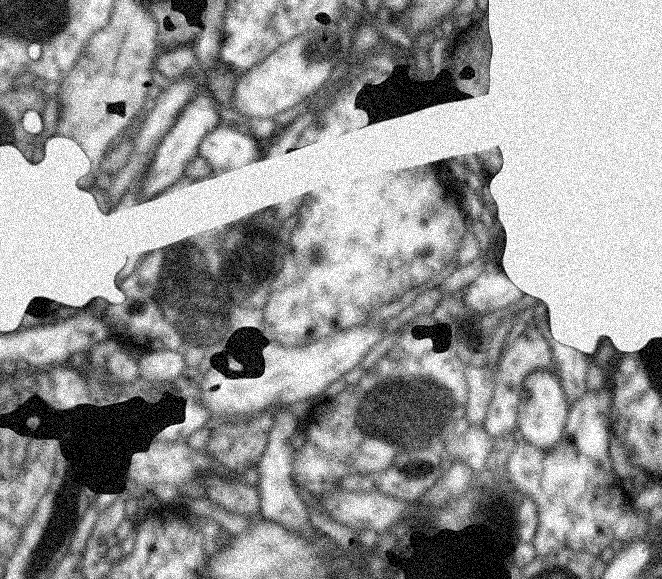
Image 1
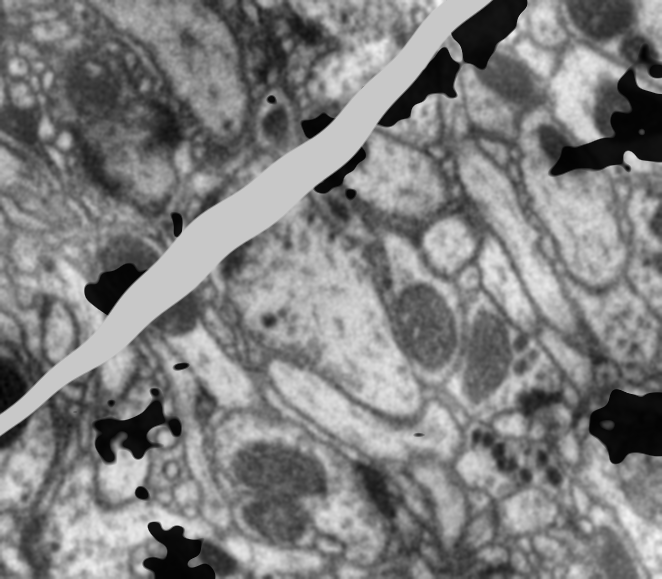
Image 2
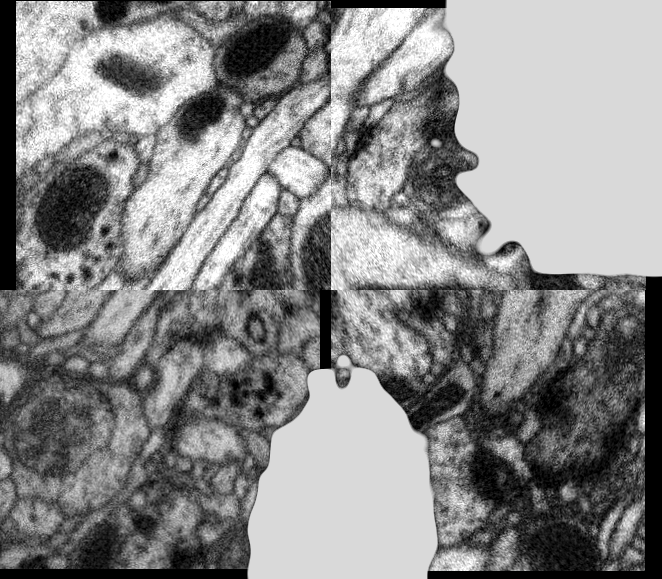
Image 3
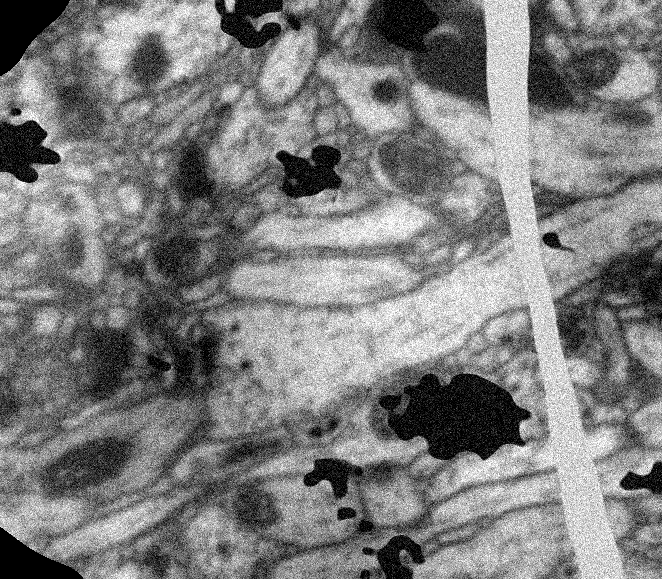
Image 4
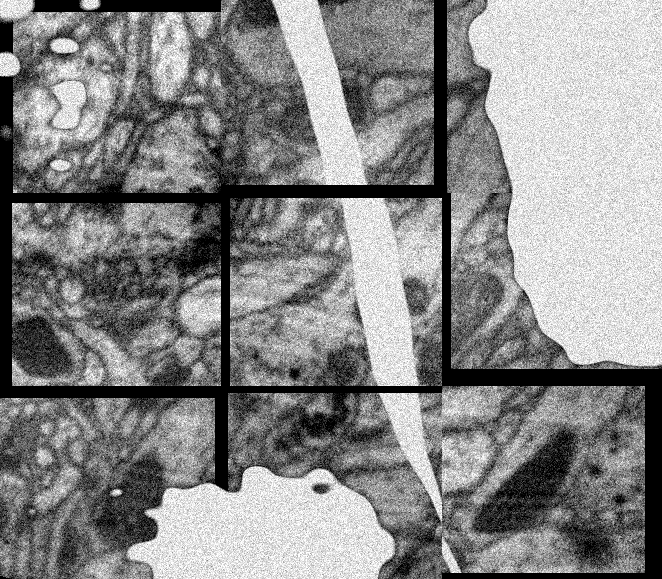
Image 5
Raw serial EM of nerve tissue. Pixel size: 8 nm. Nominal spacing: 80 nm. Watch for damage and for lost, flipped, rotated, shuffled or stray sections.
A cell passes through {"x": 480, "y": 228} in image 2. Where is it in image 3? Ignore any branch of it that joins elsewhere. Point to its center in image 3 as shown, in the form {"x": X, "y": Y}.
{"x": 262, "y": 205}

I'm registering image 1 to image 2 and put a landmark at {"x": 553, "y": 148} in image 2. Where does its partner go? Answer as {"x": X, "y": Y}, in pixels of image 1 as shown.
{"x": 111, "y": 56}

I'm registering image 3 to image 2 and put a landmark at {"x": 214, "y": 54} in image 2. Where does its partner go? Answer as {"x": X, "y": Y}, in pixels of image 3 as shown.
{"x": 519, "y": 325}

